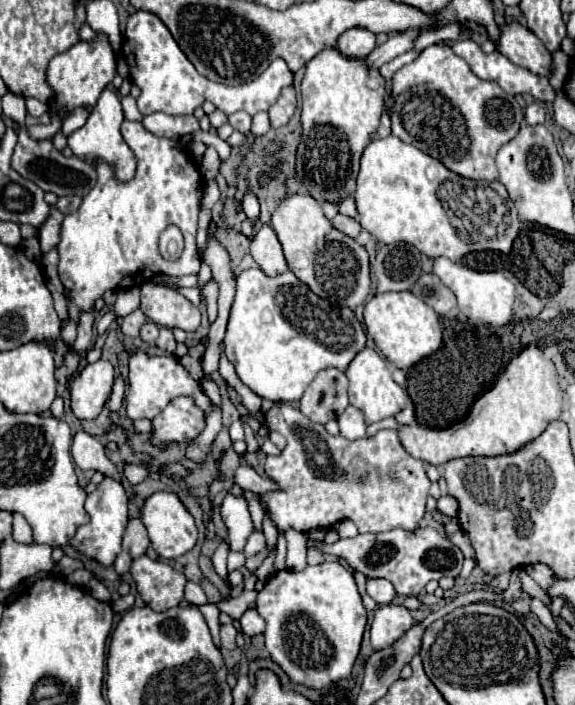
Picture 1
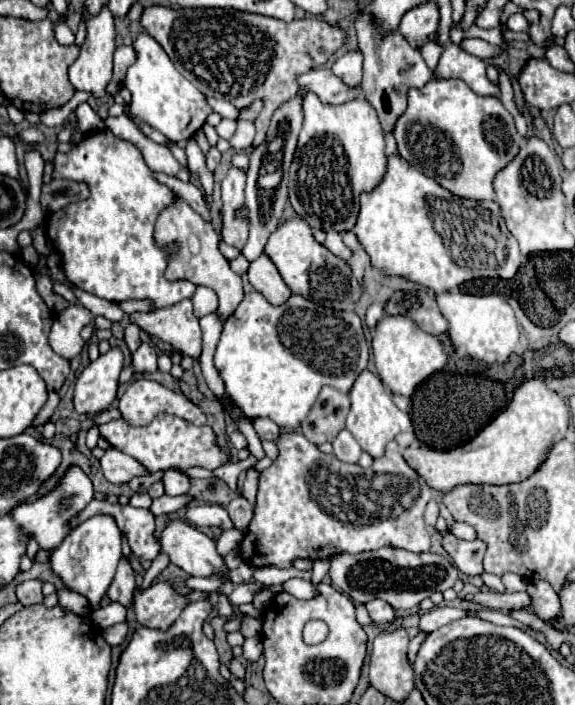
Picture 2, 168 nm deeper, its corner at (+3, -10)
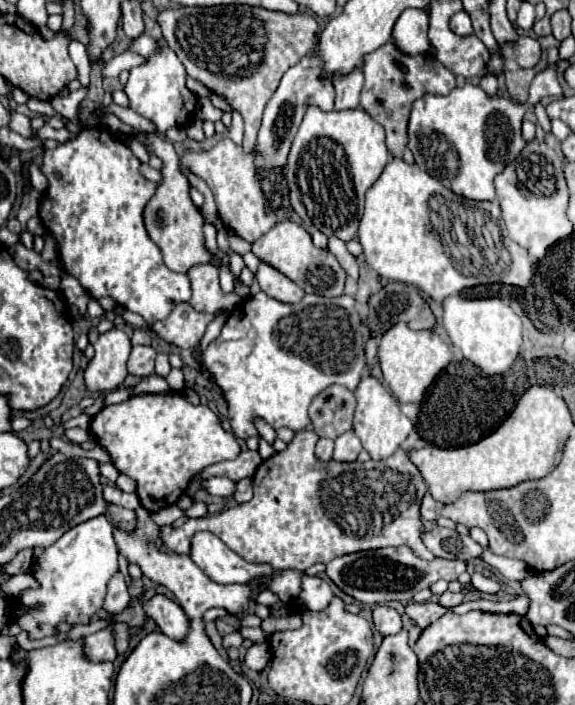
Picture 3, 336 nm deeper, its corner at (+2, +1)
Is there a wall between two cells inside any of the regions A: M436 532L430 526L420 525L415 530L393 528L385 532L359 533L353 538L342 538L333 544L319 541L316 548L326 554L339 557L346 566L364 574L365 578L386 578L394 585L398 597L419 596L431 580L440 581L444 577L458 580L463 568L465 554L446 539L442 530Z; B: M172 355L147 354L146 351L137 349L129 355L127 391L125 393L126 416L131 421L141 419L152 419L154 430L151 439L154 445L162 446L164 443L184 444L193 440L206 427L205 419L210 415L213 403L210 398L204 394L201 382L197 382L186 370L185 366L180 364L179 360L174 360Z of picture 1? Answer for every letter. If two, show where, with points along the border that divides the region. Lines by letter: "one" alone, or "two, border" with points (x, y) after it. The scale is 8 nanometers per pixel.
A: one
B: two, border (206, 417), (190, 396), (182, 394), (173, 397), (152, 419)

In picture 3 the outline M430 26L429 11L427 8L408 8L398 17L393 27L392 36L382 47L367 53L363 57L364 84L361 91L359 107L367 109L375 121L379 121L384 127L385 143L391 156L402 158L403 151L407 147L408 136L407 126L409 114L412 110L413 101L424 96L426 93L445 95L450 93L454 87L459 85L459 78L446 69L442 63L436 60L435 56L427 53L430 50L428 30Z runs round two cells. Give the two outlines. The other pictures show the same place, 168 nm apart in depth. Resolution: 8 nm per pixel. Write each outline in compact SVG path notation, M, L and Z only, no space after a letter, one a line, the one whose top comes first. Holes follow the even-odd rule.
M408 8L398 17L391 39L396 47L408 55L427 53L430 50L428 30L430 26L427 8Z
M390 38L382 47L363 57L364 84L359 107L367 109L384 127L385 143L391 156L402 158L407 147L407 126L413 101L426 93L445 95L459 85L459 78L429 53L408 55Z

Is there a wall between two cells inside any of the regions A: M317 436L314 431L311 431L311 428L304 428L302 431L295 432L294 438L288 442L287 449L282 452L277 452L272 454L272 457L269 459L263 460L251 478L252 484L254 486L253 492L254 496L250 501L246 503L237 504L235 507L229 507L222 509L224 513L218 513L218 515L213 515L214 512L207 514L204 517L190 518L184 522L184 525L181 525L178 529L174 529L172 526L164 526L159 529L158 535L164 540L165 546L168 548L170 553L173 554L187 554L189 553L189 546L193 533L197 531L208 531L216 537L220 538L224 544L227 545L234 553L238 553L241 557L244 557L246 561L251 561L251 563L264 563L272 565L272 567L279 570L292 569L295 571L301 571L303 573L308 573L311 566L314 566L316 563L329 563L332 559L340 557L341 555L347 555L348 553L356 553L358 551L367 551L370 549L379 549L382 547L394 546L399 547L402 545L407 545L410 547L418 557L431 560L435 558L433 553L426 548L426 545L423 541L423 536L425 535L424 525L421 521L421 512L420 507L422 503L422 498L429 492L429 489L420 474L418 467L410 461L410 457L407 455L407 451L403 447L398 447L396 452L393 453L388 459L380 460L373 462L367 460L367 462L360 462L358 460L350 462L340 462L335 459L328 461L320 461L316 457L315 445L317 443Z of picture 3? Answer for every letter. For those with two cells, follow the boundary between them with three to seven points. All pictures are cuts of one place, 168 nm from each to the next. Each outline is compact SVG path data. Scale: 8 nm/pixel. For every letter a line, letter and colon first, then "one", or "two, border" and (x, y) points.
A: one

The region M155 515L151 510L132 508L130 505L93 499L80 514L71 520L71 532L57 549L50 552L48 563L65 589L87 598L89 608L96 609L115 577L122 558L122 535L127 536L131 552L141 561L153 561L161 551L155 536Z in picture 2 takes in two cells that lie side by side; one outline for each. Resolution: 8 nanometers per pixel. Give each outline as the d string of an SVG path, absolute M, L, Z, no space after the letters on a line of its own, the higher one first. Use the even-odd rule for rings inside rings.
M93 499L80 514L71 520L72 529L92 516L105 515L115 519L121 535L127 536L131 552L141 561L153 561L161 551L155 536L155 515L151 510L132 508L130 505Z
M92 516L71 529L59 547L50 552L48 563L51 565L53 574L59 576L65 589L87 598L91 609L99 607L115 577L117 566L122 558L121 536L121 531L111 516Z

